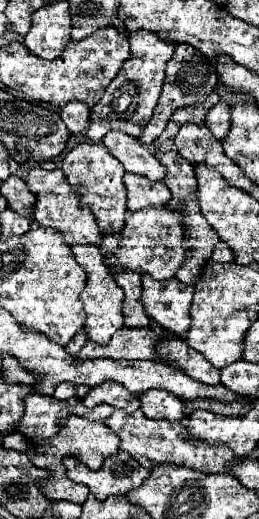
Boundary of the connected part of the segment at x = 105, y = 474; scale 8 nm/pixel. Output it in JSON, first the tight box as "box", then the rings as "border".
{"box":[63,452,151,500],"border":[[[127,452],[109,456],[99,470],[91,470],[71,456],[63,458],[63,464],[67,468],[67,476],[77,484],[85,484],[99,500],[105,500],[113,494],[127,494],[129,490],[143,484],[151,474],[149,470],[139,466]]]}

